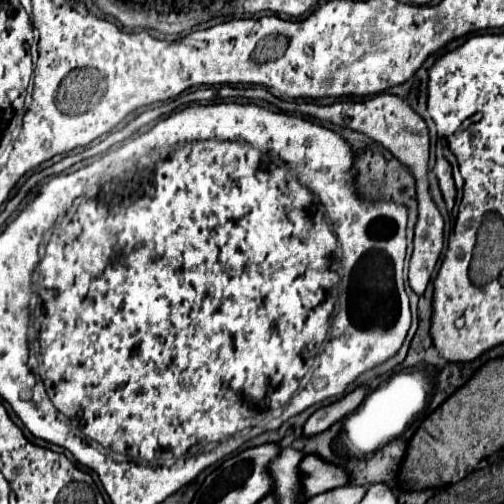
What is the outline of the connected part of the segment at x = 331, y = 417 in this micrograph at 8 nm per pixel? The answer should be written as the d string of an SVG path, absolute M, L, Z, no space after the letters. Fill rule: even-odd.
M356 388L354 392L346 394L344 398L340 398L338 402L330 404L330 406L324 406L320 410L316 410L304 424L304 430L302 430L302 436L316 436L324 430L328 430L334 422L346 418L348 414L352 414L364 400L364 388Z

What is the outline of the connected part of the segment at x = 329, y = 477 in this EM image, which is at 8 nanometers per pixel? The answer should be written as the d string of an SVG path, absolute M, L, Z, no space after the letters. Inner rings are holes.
M308 454L302 458L298 472L300 472L300 484L302 484L302 496L298 498L300 502L310 500L316 494L322 494L326 490L348 484L348 474L344 474L344 468L326 464L314 454Z

